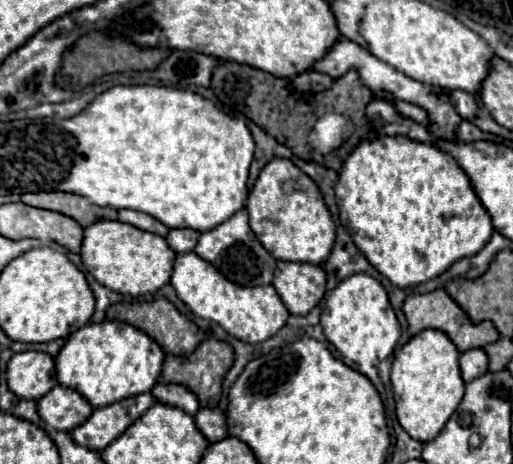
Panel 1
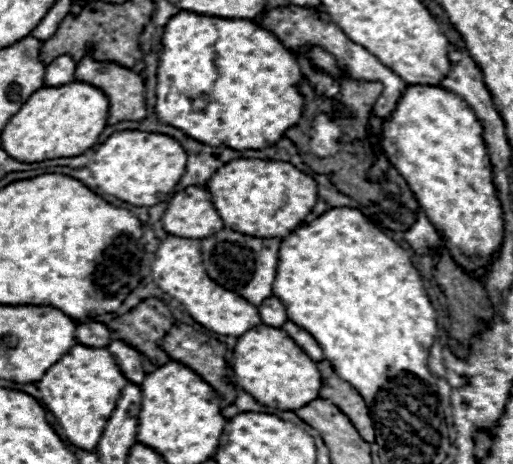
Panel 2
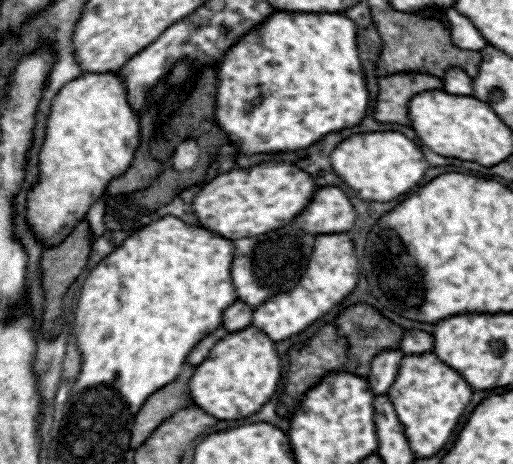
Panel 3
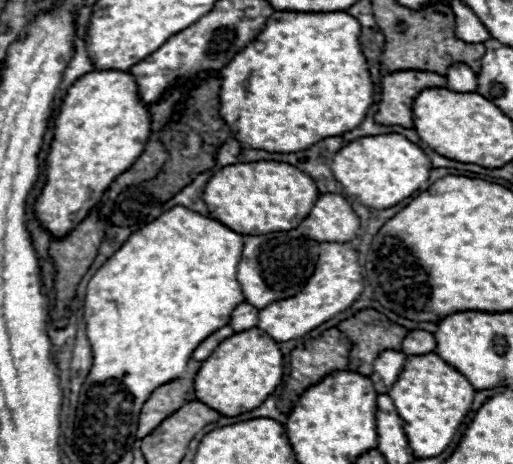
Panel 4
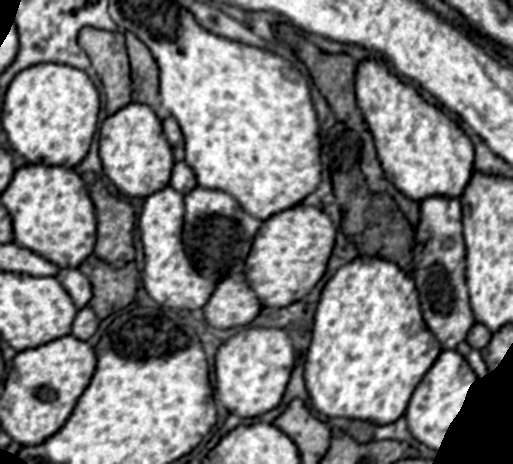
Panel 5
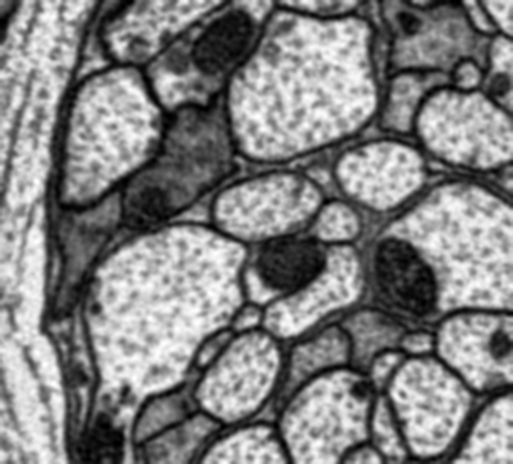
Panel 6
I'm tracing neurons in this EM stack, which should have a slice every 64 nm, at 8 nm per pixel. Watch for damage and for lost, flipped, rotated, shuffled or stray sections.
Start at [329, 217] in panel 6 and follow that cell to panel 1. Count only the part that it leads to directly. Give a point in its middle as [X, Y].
[299, 288]

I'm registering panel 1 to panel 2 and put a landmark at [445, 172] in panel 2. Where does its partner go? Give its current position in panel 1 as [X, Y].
[254, 27]

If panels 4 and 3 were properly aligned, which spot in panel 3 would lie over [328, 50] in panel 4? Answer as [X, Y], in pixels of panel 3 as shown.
[330, 51]

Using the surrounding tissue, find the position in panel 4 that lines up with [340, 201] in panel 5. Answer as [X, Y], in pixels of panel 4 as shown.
[189, 179]

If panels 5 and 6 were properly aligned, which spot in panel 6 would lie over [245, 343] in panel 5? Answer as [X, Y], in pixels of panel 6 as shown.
[360, 193]

